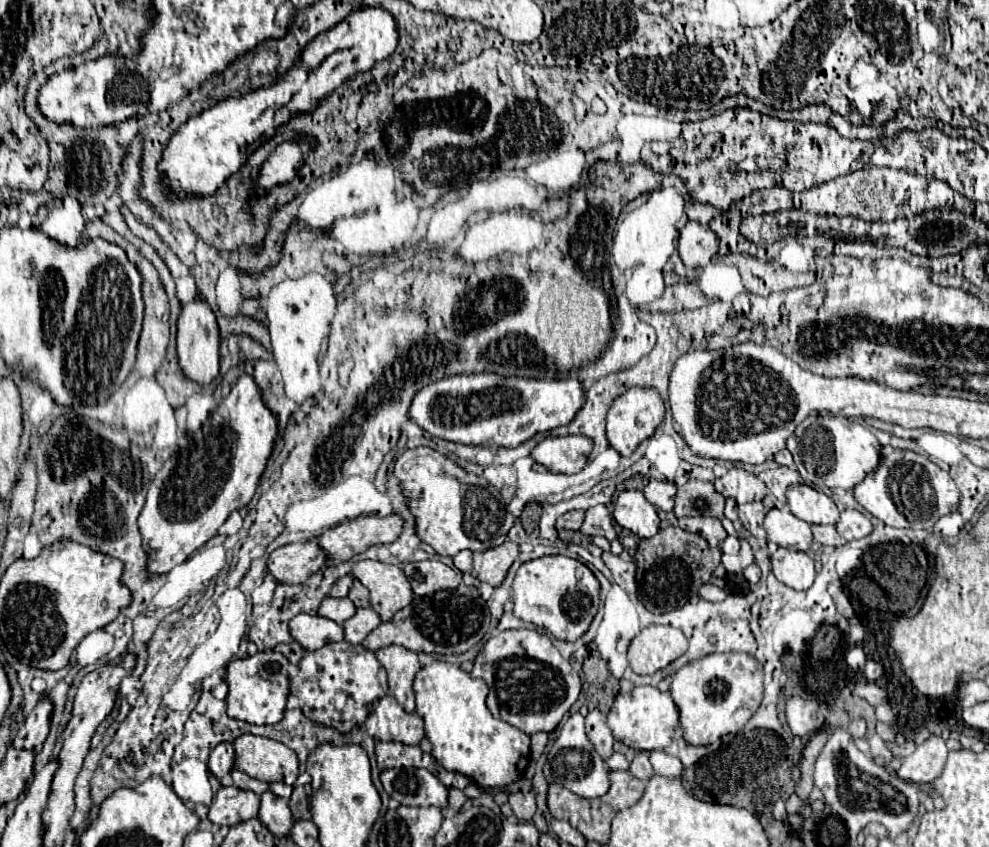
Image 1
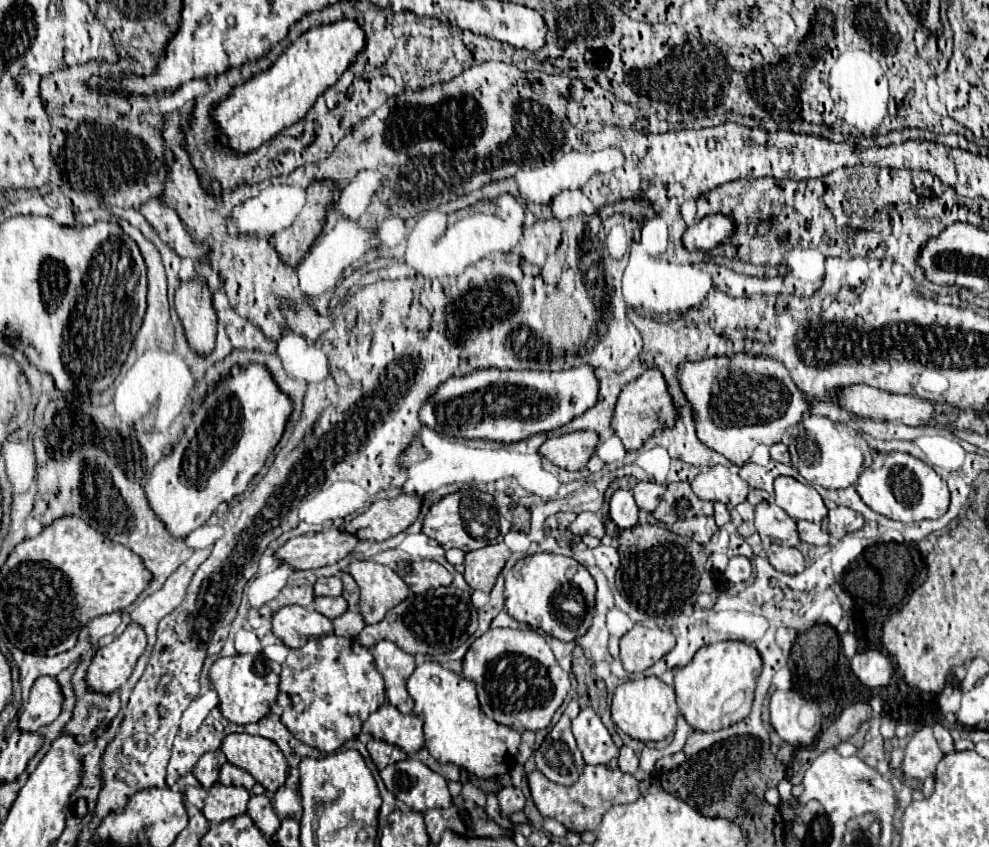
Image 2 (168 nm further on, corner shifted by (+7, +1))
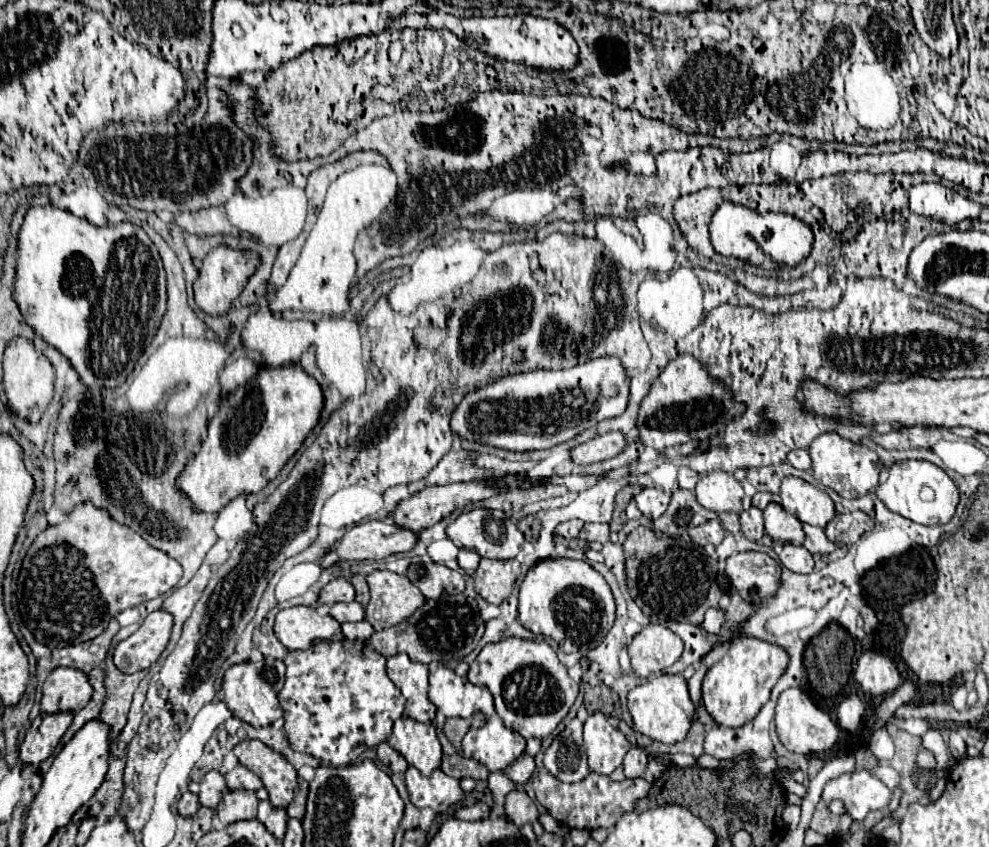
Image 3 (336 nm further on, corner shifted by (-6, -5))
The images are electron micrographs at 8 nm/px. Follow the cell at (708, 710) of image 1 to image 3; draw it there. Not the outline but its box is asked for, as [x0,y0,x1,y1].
[703,637,789,727]

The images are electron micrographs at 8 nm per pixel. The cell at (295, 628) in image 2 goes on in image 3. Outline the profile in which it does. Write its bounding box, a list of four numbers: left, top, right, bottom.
[273,605,341,649]

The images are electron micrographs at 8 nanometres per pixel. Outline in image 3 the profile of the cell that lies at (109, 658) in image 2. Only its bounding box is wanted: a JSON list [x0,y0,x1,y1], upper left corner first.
[113,609,173,671]

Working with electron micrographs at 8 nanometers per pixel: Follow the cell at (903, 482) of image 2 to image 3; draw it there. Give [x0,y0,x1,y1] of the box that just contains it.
[877,459,959,525]

